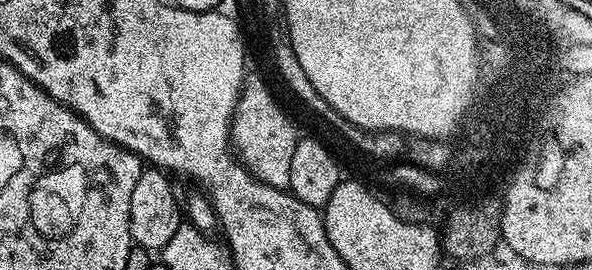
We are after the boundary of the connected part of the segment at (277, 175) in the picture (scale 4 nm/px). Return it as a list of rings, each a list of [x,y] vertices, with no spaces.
[[[254,74],[249,75],[243,82],[231,122],[231,143],[239,161],[261,182],[287,189],[292,184],[291,164],[299,137],[299,131],[296,132],[265,82]]]

